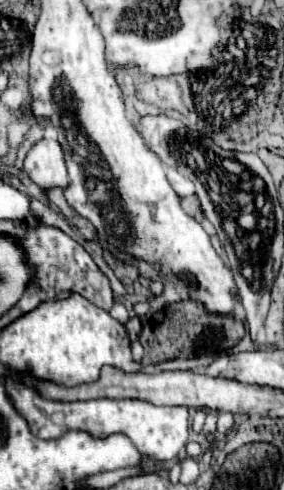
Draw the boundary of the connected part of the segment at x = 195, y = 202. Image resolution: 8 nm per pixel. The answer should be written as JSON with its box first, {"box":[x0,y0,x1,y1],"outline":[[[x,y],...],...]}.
{"box":[181,195,215,235],"outline":[[[191,195],[191,197],[181,197],[181,207],[185,207],[185,213],[193,215],[193,217],[205,227],[205,231],[207,231],[209,235],[215,233],[215,231],[213,231],[213,225],[205,219],[205,215],[203,215],[203,211],[201,211],[201,205],[199,205],[199,199],[197,199],[195,195]]]}

